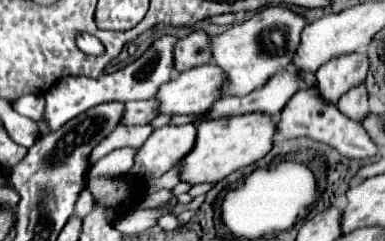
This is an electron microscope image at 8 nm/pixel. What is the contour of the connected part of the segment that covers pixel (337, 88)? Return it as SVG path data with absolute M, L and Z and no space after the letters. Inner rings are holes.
M346 54L344 58L334 58L326 62L316 72L318 94L324 102L336 104L342 94L358 86L368 72L368 58L364 54Z

